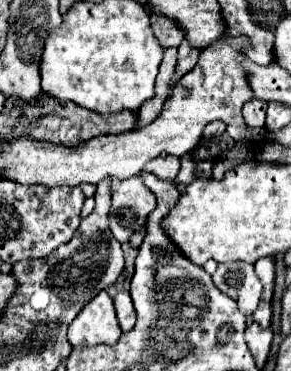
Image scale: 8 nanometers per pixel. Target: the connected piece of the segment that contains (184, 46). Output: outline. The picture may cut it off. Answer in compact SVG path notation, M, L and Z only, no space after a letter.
M183 39L179 45L179 53L177 53L177 65L175 65L175 71L171 77L171 87L169 87L171 91L173 91L173 83L177 83L177 79L181 79L181 75L189 73L195 67L197 59L199 59L199 49L193 49L187 43L187 39Z

